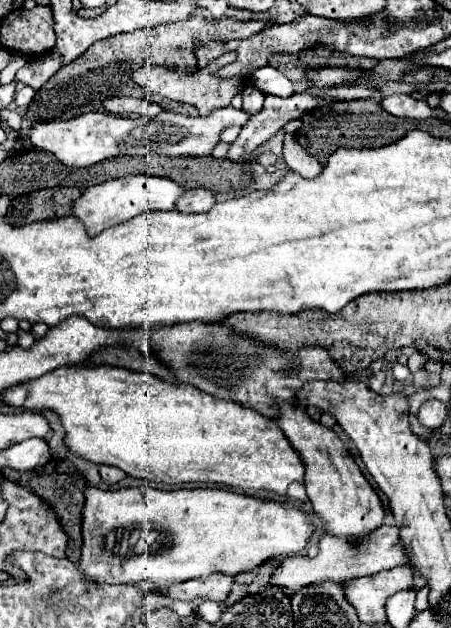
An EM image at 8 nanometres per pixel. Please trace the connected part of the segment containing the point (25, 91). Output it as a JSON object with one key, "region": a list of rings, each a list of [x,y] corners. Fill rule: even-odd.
{"region":[[[28,85],[20,87],[20,89],[18,89],[18,93],[16,93],[16,105],[18,105],[18,107],[24,107],[24,105],[28,105],[28,103],[32,101],[34,93],[36,93],[36,91],[34,91],[32,87],[28,87]]]}

